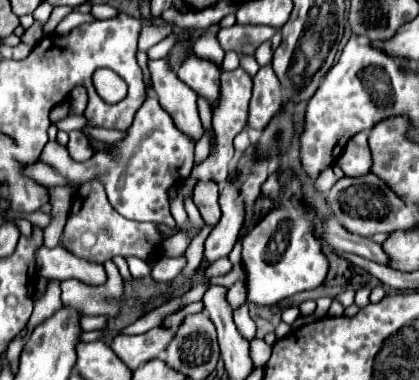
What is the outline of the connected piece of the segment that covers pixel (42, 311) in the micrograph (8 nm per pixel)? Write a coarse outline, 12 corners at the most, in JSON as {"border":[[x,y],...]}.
{"border":[[51,281],[45,295],[35,303],[27,323],[28,340],[35,325],[51,317],[63,305],[59,281]]}

